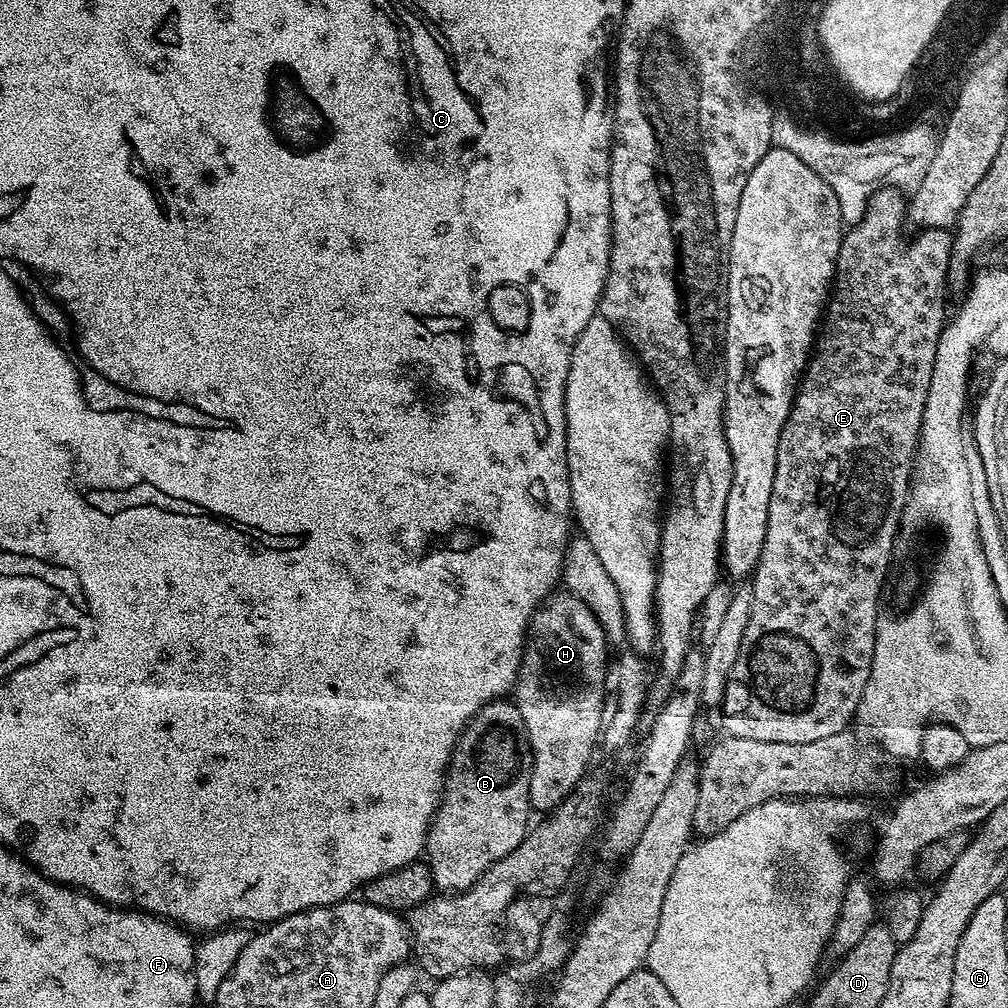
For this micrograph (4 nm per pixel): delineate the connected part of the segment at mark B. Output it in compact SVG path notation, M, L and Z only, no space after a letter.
M511 699L492 700L460 732L448 771L444 773L444 790L440 793L440 805L428 828L426 863L432 871L432 883L441 893L459 894L473 888L482 874L494 862L505 860L530 831L528 812L530 805L530 776L532 774L532 748L524 732L522 714Z

